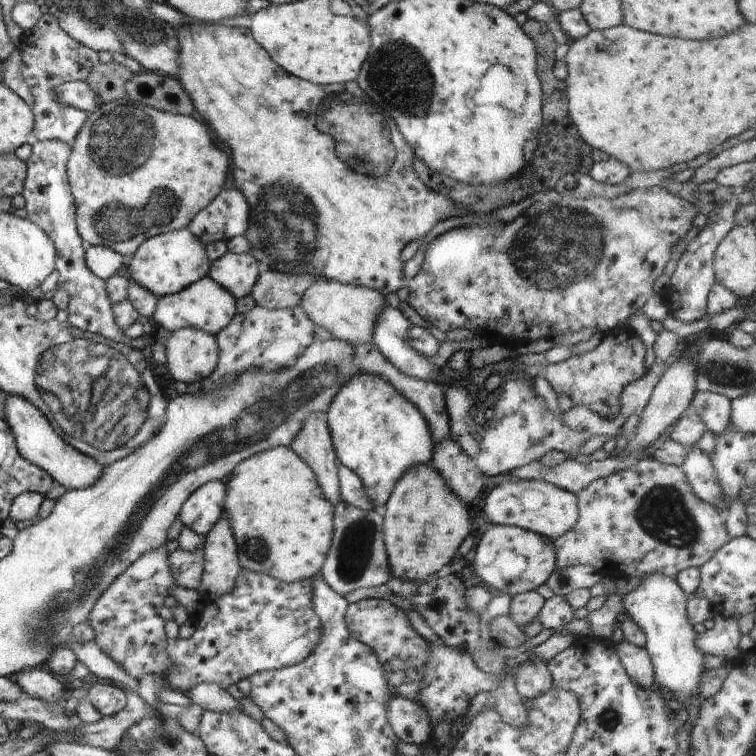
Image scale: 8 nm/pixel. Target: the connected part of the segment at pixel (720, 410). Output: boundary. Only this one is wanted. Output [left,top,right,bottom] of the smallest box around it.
[690,391,731,436]

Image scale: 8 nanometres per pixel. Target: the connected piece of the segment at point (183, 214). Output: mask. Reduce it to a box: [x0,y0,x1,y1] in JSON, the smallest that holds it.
[66,100,231,259]

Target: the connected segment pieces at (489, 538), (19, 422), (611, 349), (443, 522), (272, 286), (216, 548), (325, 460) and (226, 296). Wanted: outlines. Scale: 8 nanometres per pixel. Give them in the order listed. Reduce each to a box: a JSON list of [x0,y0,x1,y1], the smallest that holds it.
[[473,525,557,595],[4,393,102,490],[546,327,645,419],[381,465,472,583],[251,270,316,310],[197,515,241,596],[289,412,341,506],[151,276,237,336]]

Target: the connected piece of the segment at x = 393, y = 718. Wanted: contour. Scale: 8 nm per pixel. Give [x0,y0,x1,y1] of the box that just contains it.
[386,695,434,747]

